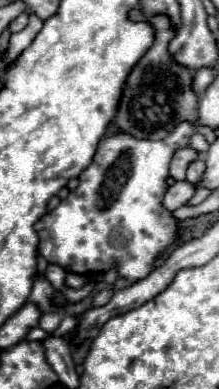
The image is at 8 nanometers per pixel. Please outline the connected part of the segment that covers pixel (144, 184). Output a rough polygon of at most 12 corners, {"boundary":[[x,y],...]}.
{"boundary":[[109,132],[39,230],[73,274],[145,278],[177,236],[163,140]]}

